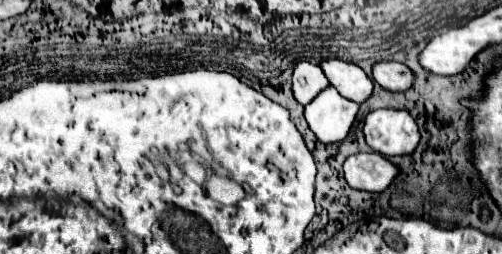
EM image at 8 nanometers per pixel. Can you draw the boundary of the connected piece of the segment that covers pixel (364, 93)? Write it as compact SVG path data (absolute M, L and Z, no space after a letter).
M324 59L320 61L320 67L342 97L364 103L372 95L374 81L364 73L362 67L342 59Z

